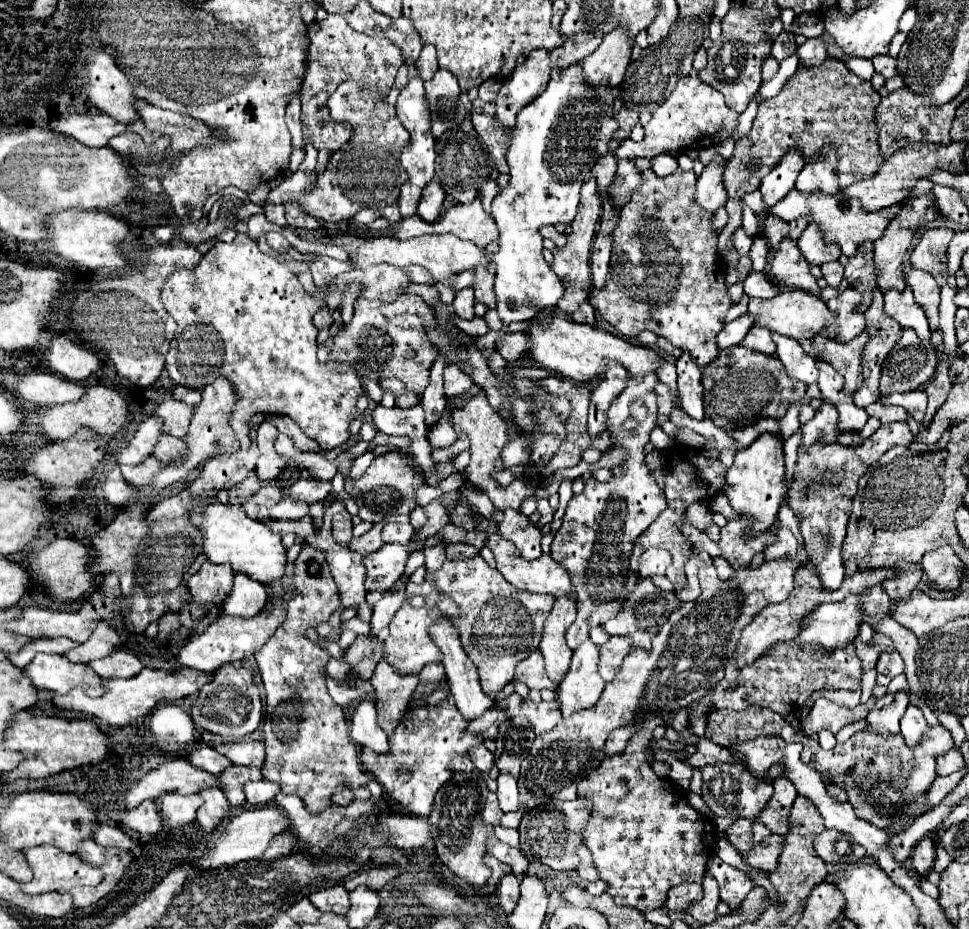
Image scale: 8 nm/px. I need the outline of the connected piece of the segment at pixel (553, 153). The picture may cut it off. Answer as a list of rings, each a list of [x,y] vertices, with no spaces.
[[[578,65],[568,69],[552,69],[552,77],[548,87],[542,95],[538,95],[522,113],[518,113],[512,141],[506,153],[506,161],[510,167],[510,181],[508,187],[502,189],[492,201],[494,221],[500,231],[500,245],[498,251],[492,255],[492,263],[496,265],[496,311],[504,325],[512,322],[531,320],[536,311],[556,307],[564,289],[558,281],[556,273],[542,257],[542,235],[538,229],[542,225],[556,225],[556,223],[570,223],[578,211],[580,203],[580,187],[582,181],[588,177],[590,169],[594,167],[596,159],[608,151],[608,141],[612,139],[618,123],[614,121],[614,93],[606,85],[602,89],[594,89],[584,85],[582,73]]]

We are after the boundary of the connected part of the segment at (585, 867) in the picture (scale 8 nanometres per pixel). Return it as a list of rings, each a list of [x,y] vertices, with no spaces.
[[[584,845],[578,847],[578,857],[580,857],[580,867],[576,869],[578,875],[580,875],[582,879],[586,879],[586,881],[596,881],[596,879],[598,879],[598,873],[596,873],[596,867],[594,867],[594,863],[592,863],[590,851],[588,851]]]

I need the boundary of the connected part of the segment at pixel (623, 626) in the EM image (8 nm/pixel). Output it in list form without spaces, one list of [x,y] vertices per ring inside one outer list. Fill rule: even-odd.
[[[642,579],[636,589],[626,597],[626,601],[622,603],[622,609],[616,617],[608,619],[606,623],[602,623],[602,629],[608,635],[618,635],[618,637],[628,637],[632,641],[632,649],[644,649],[650,651],[652,649],[652,639],[656,637],[658,629],[668,621],[670,613],[680,605],[680,599],[674,593],[662,591],[658,589],[650,579]]]

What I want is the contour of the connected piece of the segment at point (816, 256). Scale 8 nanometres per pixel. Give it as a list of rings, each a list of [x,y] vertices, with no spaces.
[[[810,225],[798,239],[798,247],[806,257],[806,261],[814,265],[836,261],[842,255],[836,245],[822,245],[822,237],[818,237],[818,229],[810,229]]]

